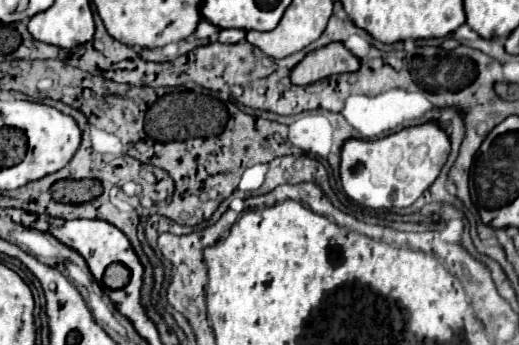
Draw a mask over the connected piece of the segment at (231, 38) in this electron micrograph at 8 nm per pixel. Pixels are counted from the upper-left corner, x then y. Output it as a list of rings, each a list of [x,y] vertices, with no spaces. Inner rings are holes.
[[[222,30],[216,40],[218,42],[224,42],[224,44],[236,44],[240,42],[242,38],[246,38],[246,30]]]

